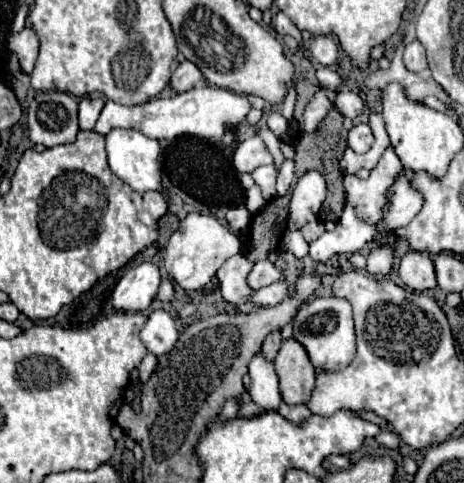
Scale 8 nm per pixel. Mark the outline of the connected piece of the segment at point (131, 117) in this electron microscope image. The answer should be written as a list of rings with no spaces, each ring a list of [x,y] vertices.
[[[200,86],[188,92],[176,94],[174,98],[154,98],[138,106],[122,106],[112,100],[106,100],[100,112],[100,118],[94,126],[94,132],[108,134],[112,128],[134,128],[154,140],[176,138],[182,134],[220,140],[224,132],[230,126],[238,126],[246,118],[248,112],[250,112],[250,102],[244,94],[234,94],[232,90],[224,90],[224,88]]]

